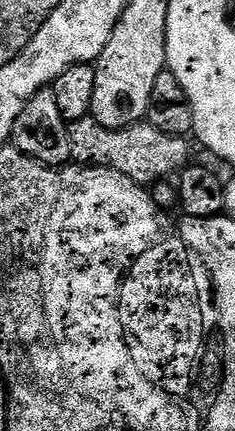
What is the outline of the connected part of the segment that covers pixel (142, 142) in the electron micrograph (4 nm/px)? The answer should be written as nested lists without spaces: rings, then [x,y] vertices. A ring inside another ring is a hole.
[[[88,116],[67,127],[69,154],[76,163],[116,170],[121,172],[121,176],[129,176],[129,180],[144,188],[170,179],[170,174],[178,175],[188,165],[191,146],[187,141],[186,137],[169,136],[161,132],[161,128],[153,128],[146,120],[129,128],[110,130]]]

